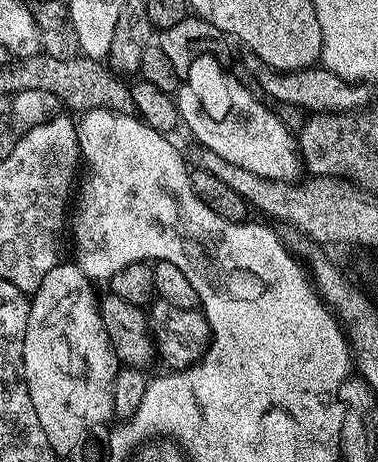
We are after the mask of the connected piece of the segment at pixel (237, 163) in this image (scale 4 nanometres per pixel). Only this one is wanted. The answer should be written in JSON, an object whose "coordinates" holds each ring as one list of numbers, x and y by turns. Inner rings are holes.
{"coordinates":[[211,53,198,55,189,65,185,78,179,84,177,102,182,126,184,128,187,126,191,130,190,138,194,142,213,150,225,161,231,161,235,167,249,169,249,173,257,173,257,177,294,180,298,176,295,174,301,171,296,136,281,125,274,110,266,102,259,103,260,96,256,92,239,84,231,76,230,70,223,68,222,71,215,59,218,58]]}

